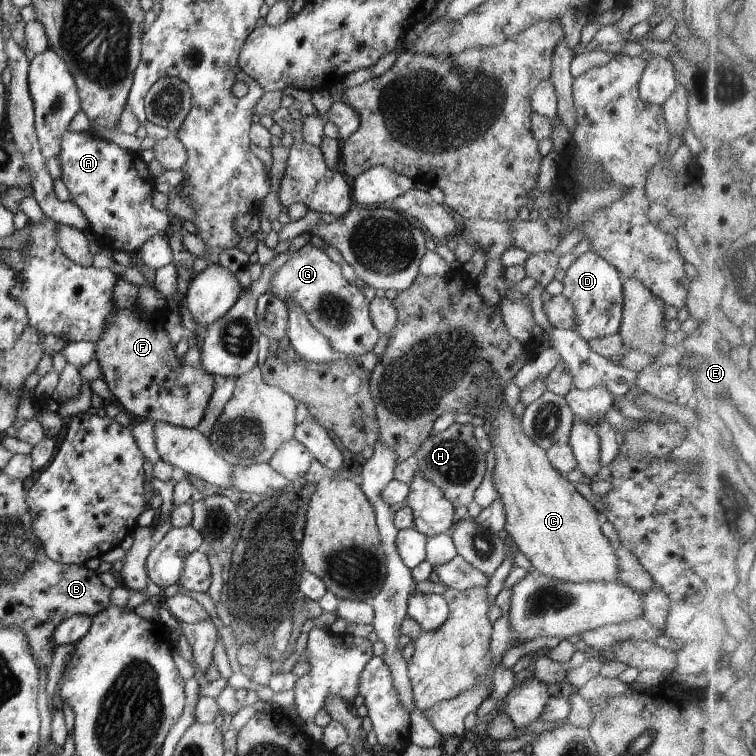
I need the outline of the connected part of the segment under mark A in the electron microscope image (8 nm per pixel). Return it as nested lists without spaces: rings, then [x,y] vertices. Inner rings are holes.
[[[90,130],[82,132],[66,131],[62,135],[59,154],[61,164],[61,179],[71,194],[71,201],[79,206],[88,221],[88,230],[93,233],[102,248],[122,250],[131,254],[138,253],[141,246],[154,235],[164,233],[168,224],[179,219],[170,211],[157,209],[152,202],[155,189],[155,178],[149,171],[148,164],[139,153],[133,153],[120,148],[112,141],[102,139]]]

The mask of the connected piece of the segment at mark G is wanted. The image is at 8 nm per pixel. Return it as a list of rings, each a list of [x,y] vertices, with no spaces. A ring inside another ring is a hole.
[[[310,243],[293,252],[291,257],[276,271],[268,292],[284,302],[290,299],[295,300],[307,314],[310,324],[329,340],[334,350],[344,354],[348,359],[372,351],[378,340],[379,330],[374,326],[369,313],[370,301],[362,294],[359,284],[348,282],[342,275],[341,266],[330,260],[324,250]]]

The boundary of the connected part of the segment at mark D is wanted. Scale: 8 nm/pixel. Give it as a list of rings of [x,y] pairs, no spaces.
[[[591,250],[576,258],[575,262],[565,271],[561,294],[575,308],[575,325],[571,329],[586,342],[618,333],[624,310],[624,277],[620,271]]]

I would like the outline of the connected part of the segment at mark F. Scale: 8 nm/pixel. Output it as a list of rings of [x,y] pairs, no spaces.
[[[120,276],[112,289],[115,311],[106,319],[102,336],[94,344],[94,356],[99,362],[102,377],[105,379],[114,401],[123,411],[126,419],[144,418],[153,422],[173,424],[194,429],[202,420],[206,405],[214,388],[214,375],[204,369],[184,362],[181,354],[170,343],[168,334],[162,328],[164,318],[156,323],[155,313],[146,312],[139,305],[139,288]]]

